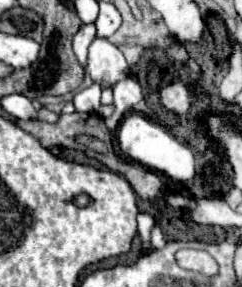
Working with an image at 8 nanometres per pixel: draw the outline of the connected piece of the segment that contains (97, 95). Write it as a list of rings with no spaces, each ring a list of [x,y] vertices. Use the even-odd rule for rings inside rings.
[[[93,84],[73,96],[77,112],[97,112],[101,106],[101,84]]]

